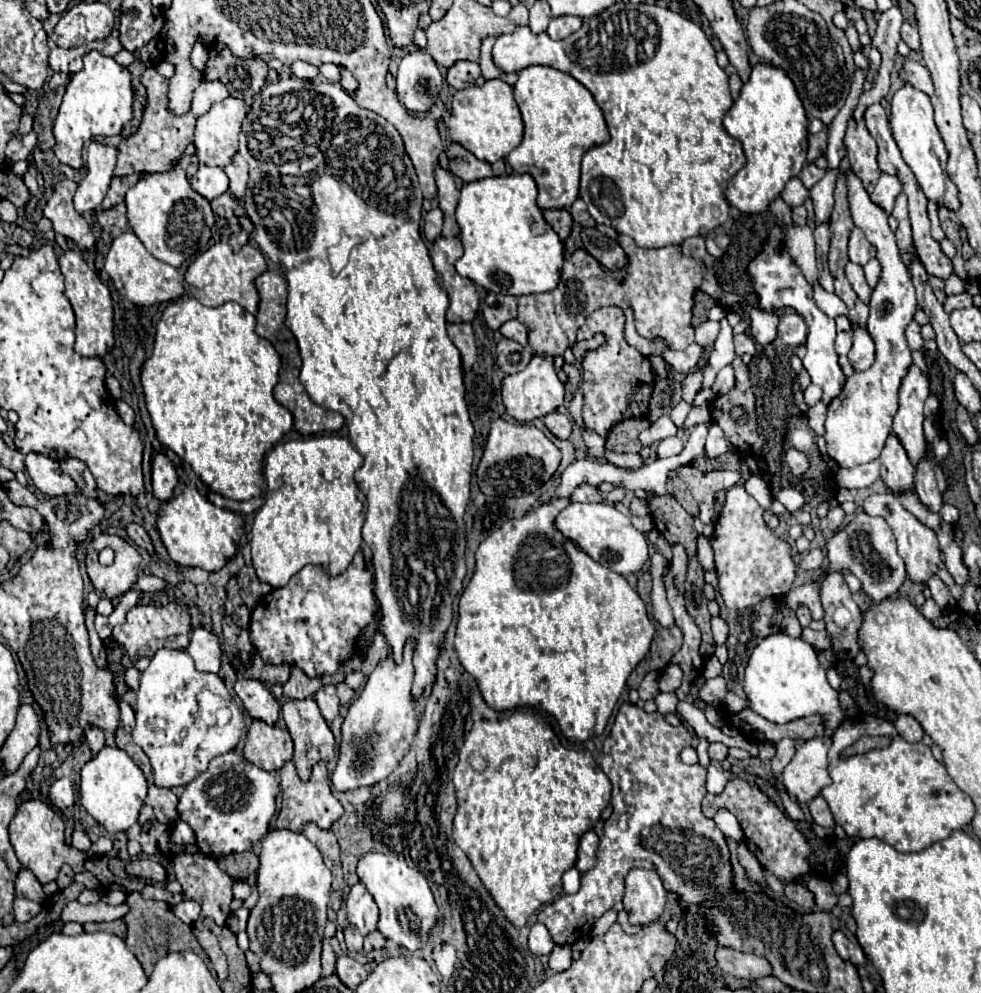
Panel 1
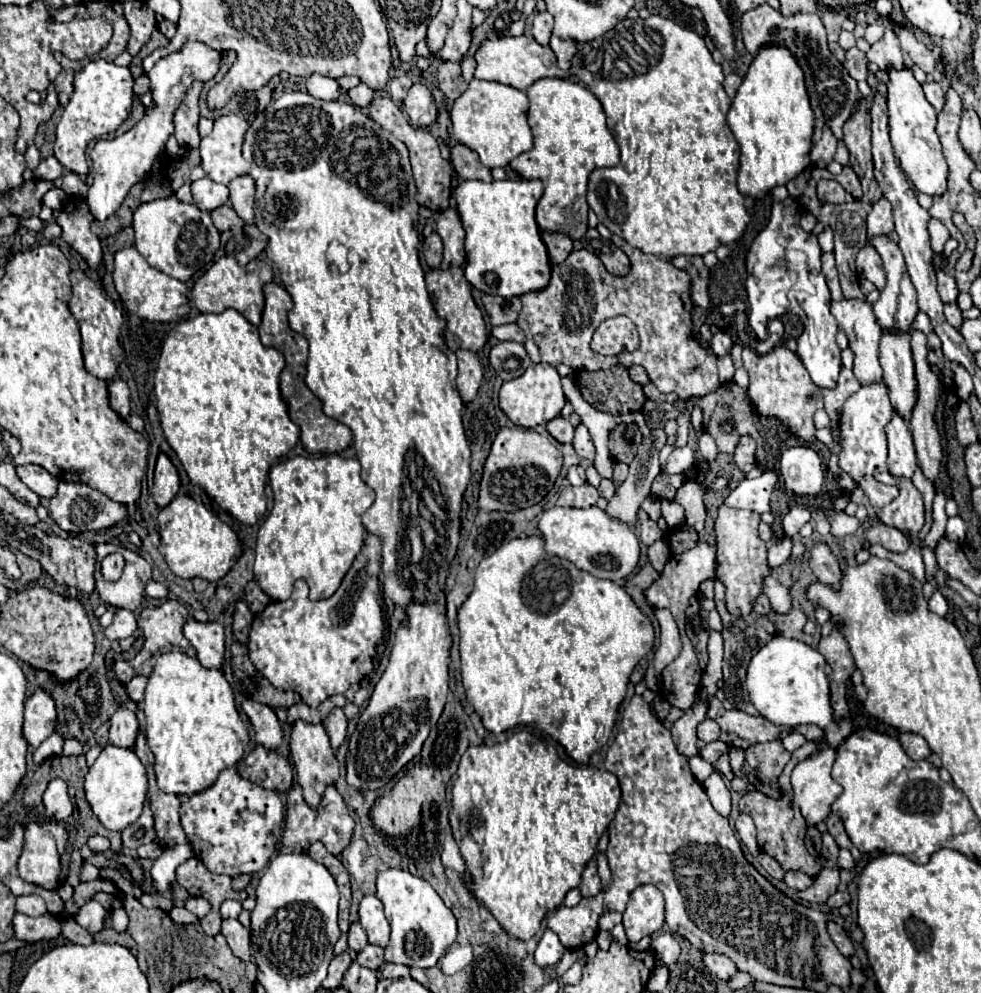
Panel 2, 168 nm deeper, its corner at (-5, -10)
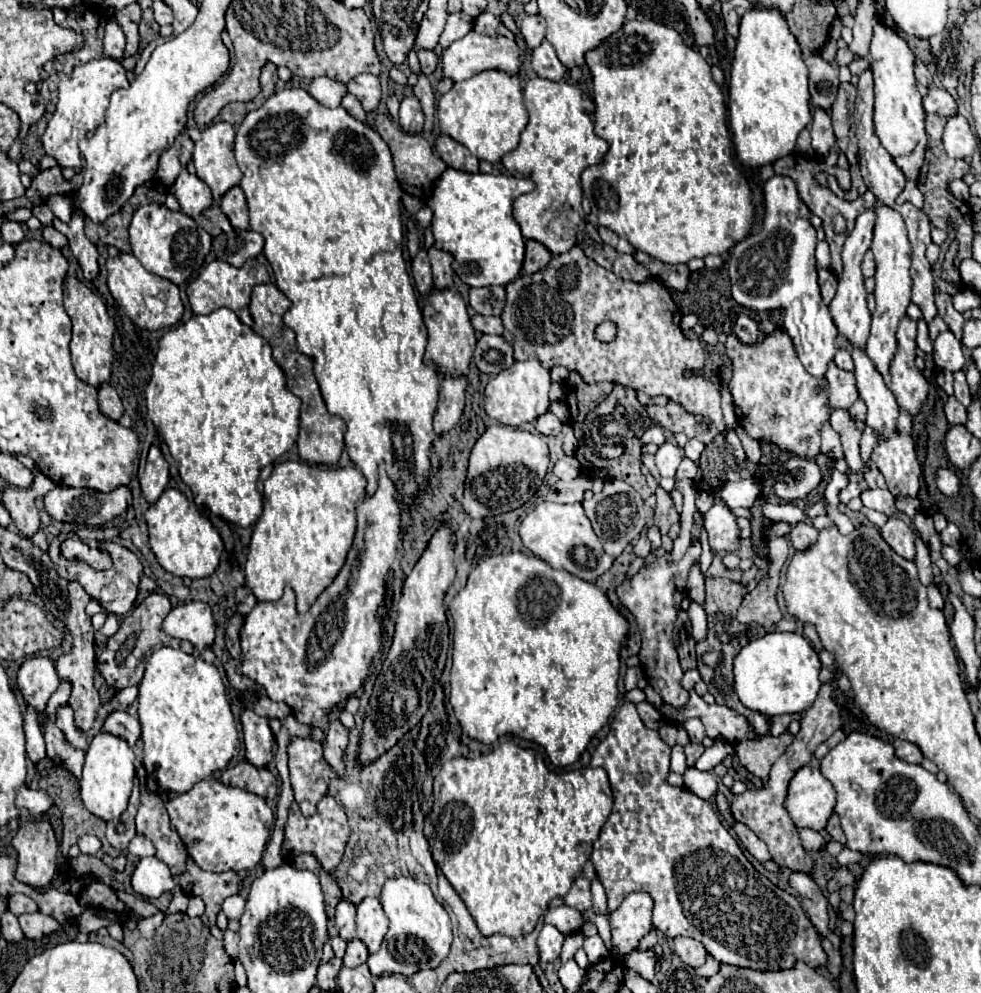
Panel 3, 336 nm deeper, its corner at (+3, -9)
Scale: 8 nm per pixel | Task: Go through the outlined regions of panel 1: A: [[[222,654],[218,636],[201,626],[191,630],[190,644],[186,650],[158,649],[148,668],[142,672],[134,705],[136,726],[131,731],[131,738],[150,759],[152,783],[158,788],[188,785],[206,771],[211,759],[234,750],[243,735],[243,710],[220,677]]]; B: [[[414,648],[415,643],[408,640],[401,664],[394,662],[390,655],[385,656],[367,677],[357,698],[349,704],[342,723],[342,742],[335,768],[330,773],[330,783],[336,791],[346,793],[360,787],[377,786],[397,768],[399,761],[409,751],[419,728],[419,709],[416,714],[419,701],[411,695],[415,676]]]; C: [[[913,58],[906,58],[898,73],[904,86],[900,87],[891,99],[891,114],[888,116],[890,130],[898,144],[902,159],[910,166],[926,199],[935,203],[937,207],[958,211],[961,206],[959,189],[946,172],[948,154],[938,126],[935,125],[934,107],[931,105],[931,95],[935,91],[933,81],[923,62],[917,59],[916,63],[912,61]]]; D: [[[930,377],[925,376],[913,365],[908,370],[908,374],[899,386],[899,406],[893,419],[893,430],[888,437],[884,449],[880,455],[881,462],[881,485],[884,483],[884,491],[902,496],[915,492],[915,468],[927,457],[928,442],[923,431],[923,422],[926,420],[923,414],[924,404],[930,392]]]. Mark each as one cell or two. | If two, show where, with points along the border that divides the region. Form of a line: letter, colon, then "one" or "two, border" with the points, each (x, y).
A: two, border (185, 650), (193, 660), (197, 670), (219, 674)
B: one
C: two, border (904, 84), (911, 84), (930, 96)
D: two, border (892, 434), (899, 440), (914, 468)

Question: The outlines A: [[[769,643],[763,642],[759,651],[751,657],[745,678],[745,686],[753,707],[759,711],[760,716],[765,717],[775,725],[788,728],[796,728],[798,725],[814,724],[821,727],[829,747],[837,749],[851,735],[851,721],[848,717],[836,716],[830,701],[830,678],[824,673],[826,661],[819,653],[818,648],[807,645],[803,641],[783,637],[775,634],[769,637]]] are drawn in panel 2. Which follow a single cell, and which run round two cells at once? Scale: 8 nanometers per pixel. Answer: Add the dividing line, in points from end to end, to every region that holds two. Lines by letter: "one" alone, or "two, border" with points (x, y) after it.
A: one

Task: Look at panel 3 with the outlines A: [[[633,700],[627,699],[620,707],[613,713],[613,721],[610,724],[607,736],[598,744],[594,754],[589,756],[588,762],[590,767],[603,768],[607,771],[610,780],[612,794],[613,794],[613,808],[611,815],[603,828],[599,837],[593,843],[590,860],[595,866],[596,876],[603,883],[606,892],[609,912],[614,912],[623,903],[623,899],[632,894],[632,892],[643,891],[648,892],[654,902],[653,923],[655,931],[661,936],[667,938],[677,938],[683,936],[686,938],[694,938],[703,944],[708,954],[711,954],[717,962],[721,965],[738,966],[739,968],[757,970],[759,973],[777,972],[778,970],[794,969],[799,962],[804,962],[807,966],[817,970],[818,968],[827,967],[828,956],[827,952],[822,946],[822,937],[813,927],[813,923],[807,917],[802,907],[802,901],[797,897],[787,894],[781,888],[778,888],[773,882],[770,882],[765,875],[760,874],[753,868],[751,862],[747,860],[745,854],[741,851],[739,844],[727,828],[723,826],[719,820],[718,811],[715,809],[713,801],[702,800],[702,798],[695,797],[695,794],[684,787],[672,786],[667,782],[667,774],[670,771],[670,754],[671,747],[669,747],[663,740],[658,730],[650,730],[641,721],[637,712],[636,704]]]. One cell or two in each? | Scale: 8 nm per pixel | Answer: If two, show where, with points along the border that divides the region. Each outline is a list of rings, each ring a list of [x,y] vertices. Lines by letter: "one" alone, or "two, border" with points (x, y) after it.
A: one

